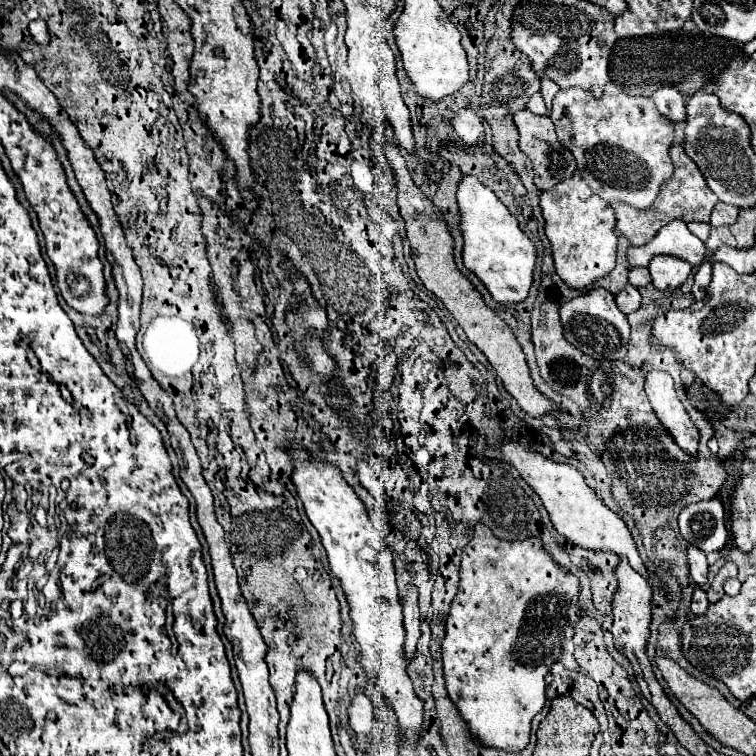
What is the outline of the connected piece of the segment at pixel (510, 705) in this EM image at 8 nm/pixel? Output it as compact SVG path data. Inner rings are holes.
M484 524L474 528L474 538L462 550L460 590L452 600L450 618L446 620L442 658L448 696L482 744L510 752L526 748L530 722L546 704L544 676L558 660L564 642L572 638L574 626L582 618L578 596L578 578L552 560L538 536L508 542L496 538Z

